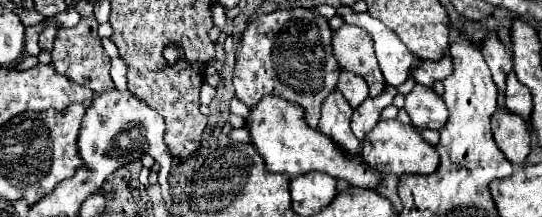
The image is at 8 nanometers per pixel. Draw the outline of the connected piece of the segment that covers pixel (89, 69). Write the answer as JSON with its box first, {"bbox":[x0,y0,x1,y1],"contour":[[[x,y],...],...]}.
{"bbox":[53,17,115,93],"contour":[[[95,17],[81,19],[75,27],[69,27],[69,29],[61,27],[57,31],[55,47],[53,47],[53,65],[59,69],[59,73],[65,73],[79,85],[89,87],[93,93],[107,93],[115,89],[111,75],[109,75],[109,57],[103,53],[103,47],[97,35]]]}

